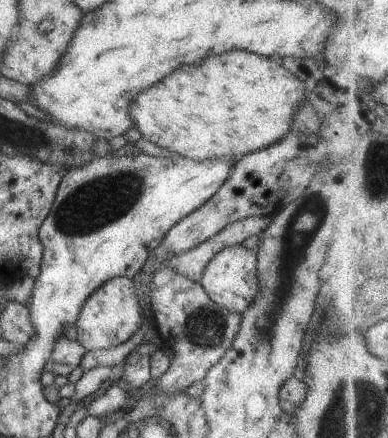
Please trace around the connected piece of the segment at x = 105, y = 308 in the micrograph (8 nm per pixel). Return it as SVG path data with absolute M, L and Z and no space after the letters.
M119 276L104 281L84 303L74 325L77 340L88 352L117 347L139 329L143 309L132 279Z

